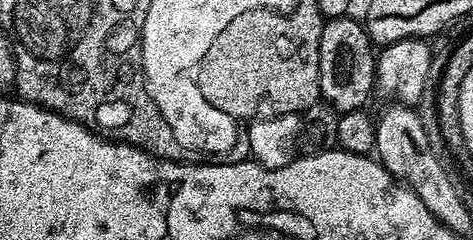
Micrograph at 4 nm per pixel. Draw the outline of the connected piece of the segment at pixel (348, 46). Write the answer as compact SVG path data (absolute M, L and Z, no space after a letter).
M352 18L329 19L320 27L320 94L323 102L337 113L361 110L368 94L374 91L374 43L368 37L365 24Z

